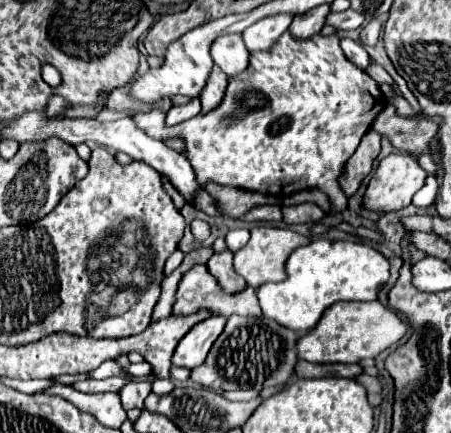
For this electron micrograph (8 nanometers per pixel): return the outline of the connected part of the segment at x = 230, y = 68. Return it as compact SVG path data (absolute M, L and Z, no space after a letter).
M223 35L211 45L211 57L221 71L231 77L245 71L249 61L249 51L241 39L241 35Z

